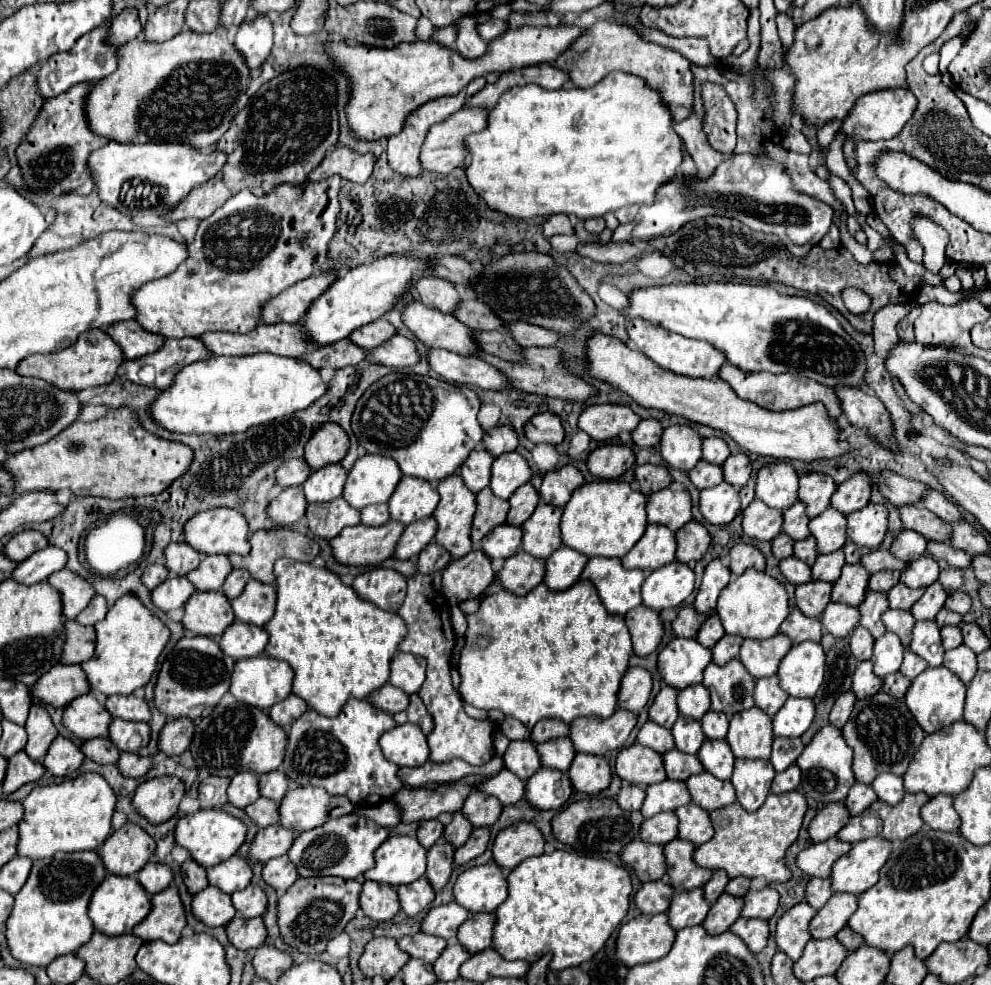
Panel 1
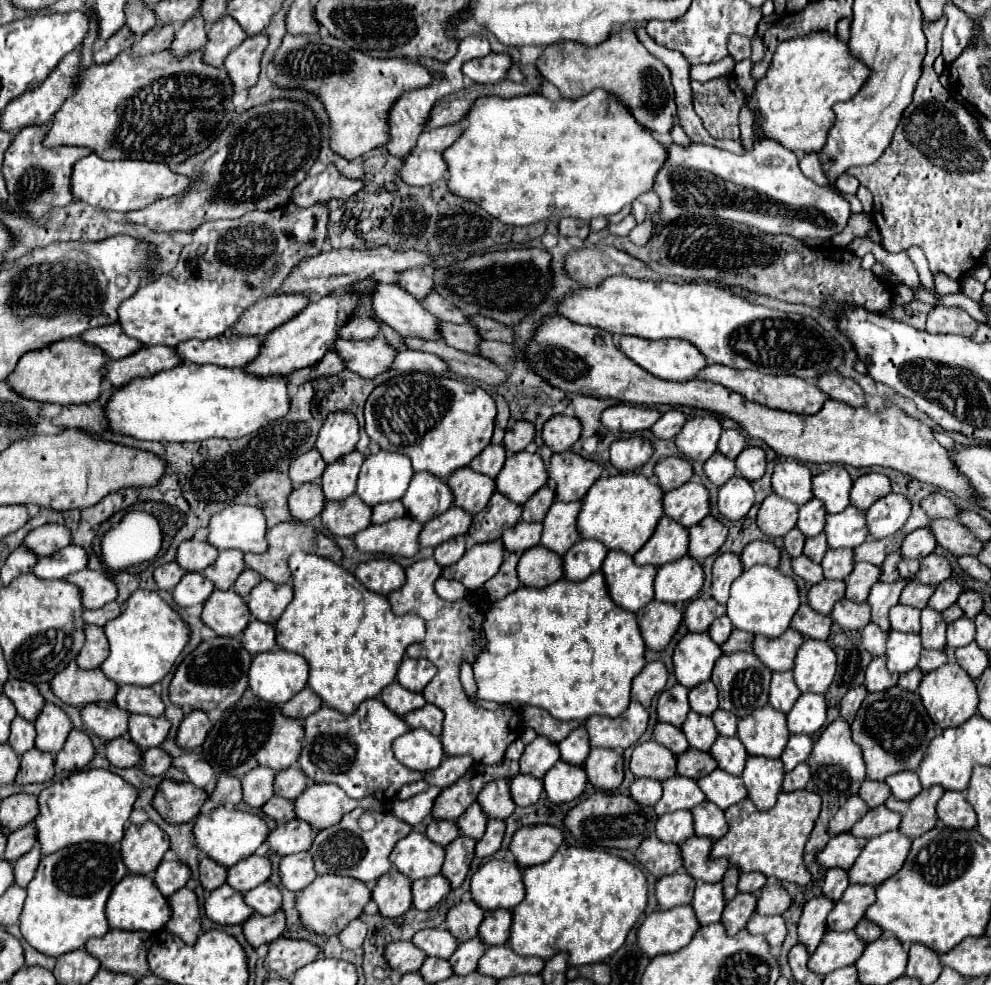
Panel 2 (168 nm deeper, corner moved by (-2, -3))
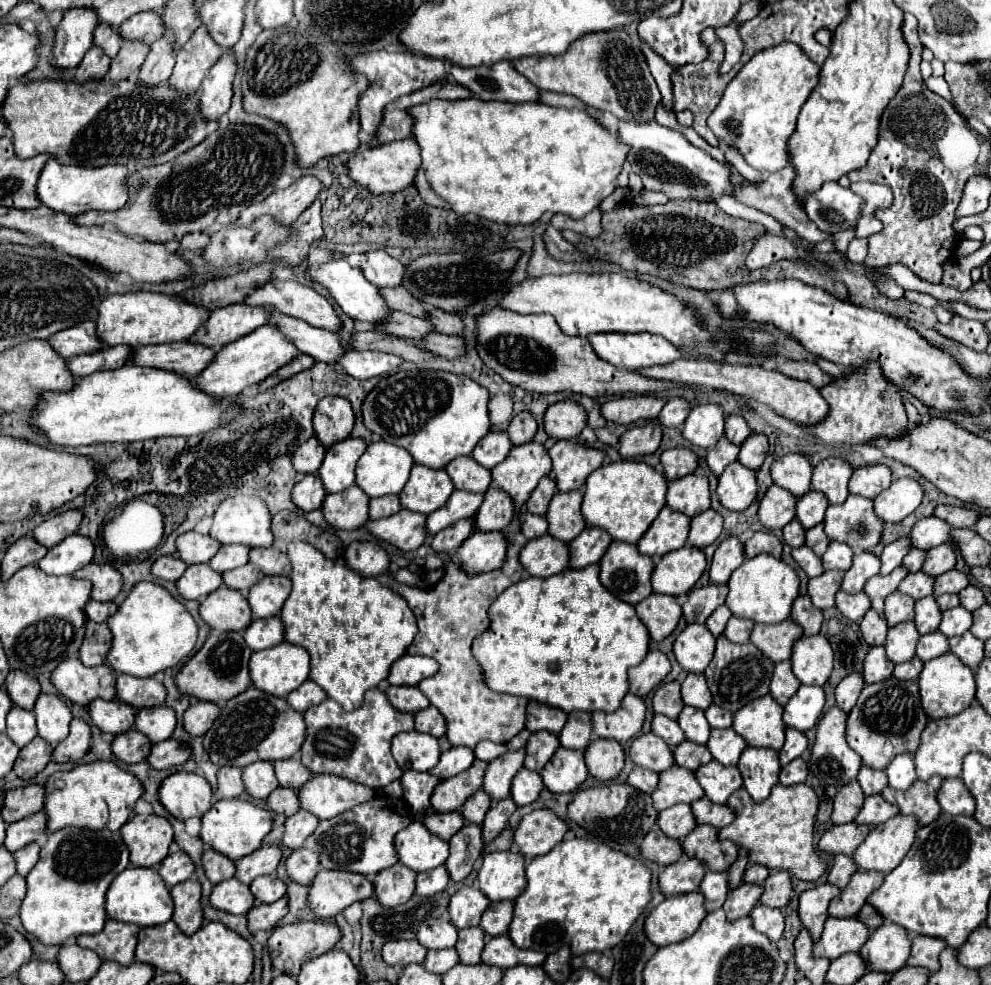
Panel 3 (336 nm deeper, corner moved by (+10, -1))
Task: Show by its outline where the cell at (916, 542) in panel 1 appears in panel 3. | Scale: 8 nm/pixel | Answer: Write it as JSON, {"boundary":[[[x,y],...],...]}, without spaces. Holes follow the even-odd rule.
{"boundary":[[[924,517],[912,527],[908,537],[910,537],[912,547],[928,551],[928,549],[932,549],[936,545],[946,543],[950,539],[950,531],[952,531],[952,527],[948,523],[944,523],[942,519]]]}

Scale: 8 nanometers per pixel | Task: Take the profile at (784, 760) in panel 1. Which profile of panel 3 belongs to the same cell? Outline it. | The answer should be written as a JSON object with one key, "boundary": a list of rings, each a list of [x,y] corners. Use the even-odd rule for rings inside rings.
{"boundary":[[[792,727],[786,729],[786,743],[784,747],[780,749],[780,765],[786,765],[790,763],[792,759],[800,757],[804,753],[804,749],[808,747],[808,741],[804,737],[802,731],[796,731]]]}

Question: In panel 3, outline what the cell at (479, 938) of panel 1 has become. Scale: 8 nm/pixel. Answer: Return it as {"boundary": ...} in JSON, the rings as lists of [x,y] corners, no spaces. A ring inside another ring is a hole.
{"boundary":[[[500,901],[500,903],[490,903],[488,909],[482,915],[480,929],[484,929],[486,935],[496,937],[502,933],[508,933],[508,925],[512,919],[512,901]]]}

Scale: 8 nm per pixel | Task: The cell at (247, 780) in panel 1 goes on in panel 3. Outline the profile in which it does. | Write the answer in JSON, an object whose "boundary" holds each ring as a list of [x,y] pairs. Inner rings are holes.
{"boundary":[[[256,761],[242,771],[242,781],[244,789],[254,797],[254,799],[266,799],[276,787],[276,775],[274,775],[274,765],[268,761]]]}

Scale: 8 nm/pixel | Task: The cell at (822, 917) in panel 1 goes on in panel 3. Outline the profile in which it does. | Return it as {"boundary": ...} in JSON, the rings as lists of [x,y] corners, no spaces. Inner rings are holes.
{"boundary":[[[856,871],[852,875],[848,887],[844,887],[840,891],[840,895],[836,899],[832,899],[832,903],[828,905],[828,915],[830,917],[842,917],[842,919],[856,917],[860,907],[866,903],[866,897],[876,887],[880,887],[882,881],[884,881],[884,873]]]}

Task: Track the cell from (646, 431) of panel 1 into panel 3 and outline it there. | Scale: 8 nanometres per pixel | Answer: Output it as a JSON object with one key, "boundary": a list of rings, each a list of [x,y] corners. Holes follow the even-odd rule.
{"boundary":[[[680,397],[670,399],[670,401],[664,405],[664,409],[660,411],[658,423],[660,423],[662,427],[666,427],[666,429],[668,429],[668,427],[678,429],[678,427],[684,423],[684,419],[688,417],[690,409],[692,409],[692,405],[690,405],[688,401],[684,401],[684,399],[680,399]]]}

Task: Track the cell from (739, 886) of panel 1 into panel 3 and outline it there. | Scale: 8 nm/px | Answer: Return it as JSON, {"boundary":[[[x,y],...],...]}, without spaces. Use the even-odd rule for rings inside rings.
{"boundary":[[[750,865],[750,867],[744,871],[742,881],[762,885],[762,883],[764,883],[764,879],[768,877],[768,873],[770,873],[770,871],[768,871],[768,867],[764,867],[764,865]]]}

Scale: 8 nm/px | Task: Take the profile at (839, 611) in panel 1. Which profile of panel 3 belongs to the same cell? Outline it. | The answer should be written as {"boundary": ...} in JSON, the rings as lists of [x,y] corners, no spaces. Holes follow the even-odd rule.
{"boundary":[[[844,591],[836,593],[836,609],[850,621],[860,621],[870,609],[870,599],[864,593],[848,595]]]}

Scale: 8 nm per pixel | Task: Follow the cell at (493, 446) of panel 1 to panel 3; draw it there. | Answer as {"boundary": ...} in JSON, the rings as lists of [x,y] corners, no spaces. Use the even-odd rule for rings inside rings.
{"boundary":[[[522,411],[514,415],[506,433],[512,439],[512,445],[522,445],[532,441],[532,437],[536,435],[536,429],[538,429],[538,423],[534,421],[534,417],[528,411]]]}

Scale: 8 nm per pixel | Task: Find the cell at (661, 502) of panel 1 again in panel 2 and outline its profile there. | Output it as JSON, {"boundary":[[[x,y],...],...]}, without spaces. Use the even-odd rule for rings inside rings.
{"boundary":[[[688,481],[664,495],[664,513],[686,527],[696,525],[710,513],[710,493],[702,483]]]}

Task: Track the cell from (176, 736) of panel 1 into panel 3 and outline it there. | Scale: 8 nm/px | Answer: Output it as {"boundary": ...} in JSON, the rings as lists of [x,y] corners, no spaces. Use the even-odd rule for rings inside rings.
{"boundary":[[[196,701],[192,703],[186,713],[184,713],[184,729],[188,735],[192,737],[202,737],[214,723],[214,719],[218,717],[220,707],[208,701]]]}

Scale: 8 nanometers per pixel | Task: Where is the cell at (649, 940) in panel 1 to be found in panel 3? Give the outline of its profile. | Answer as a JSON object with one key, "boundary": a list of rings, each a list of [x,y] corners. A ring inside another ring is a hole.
{"boundary":[[[694,891],[664,899],[644,921],[644,935],[656,947],[672,945],[690,937],[706,917],[704,897]]]}

